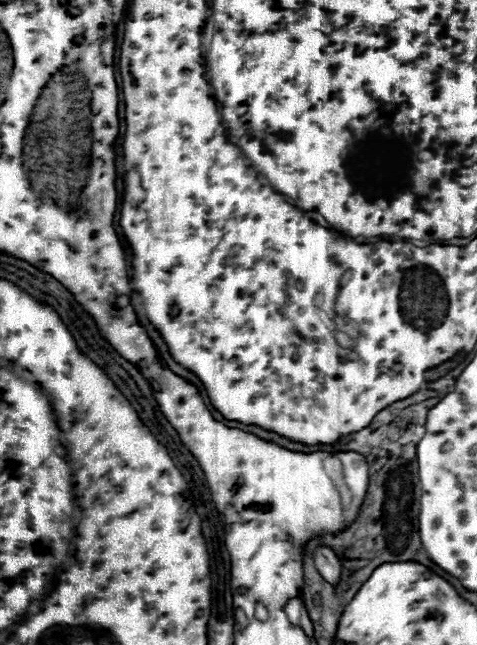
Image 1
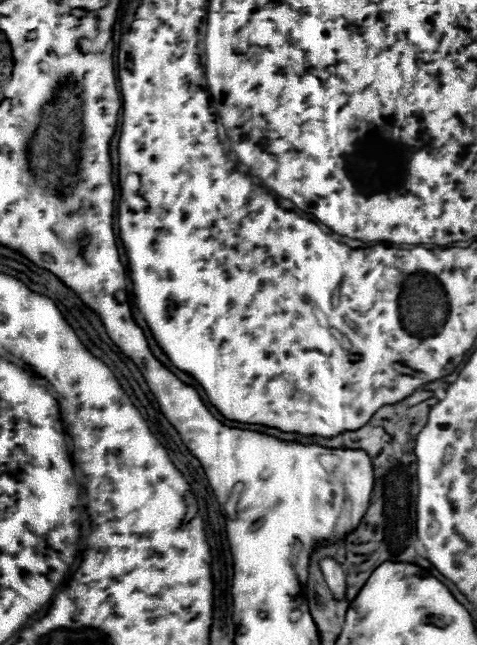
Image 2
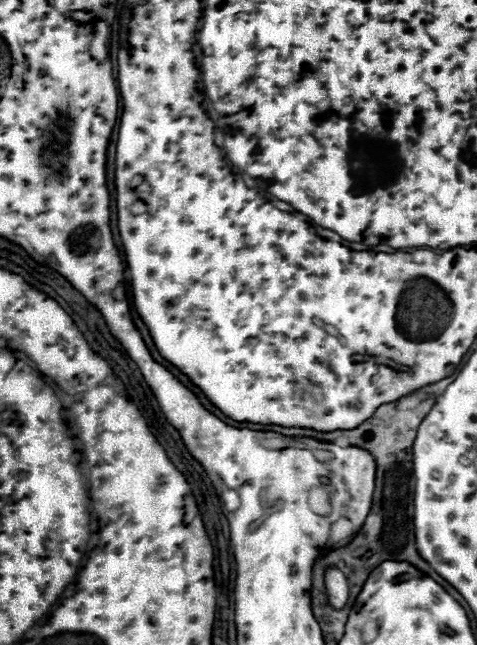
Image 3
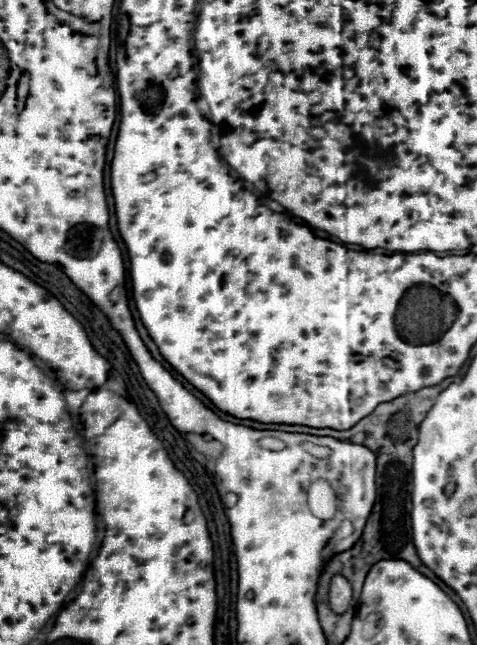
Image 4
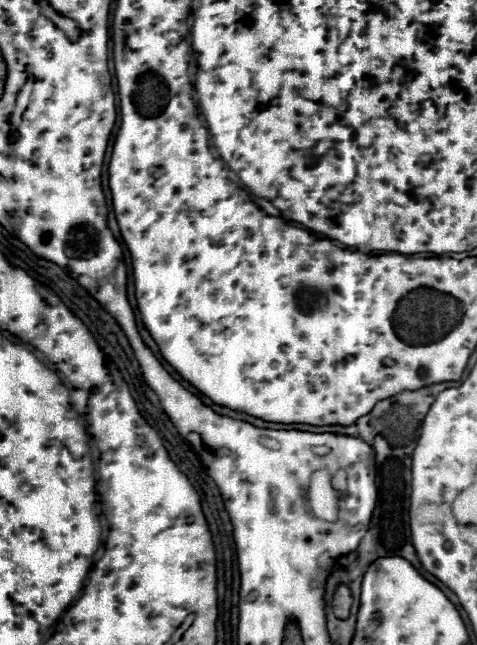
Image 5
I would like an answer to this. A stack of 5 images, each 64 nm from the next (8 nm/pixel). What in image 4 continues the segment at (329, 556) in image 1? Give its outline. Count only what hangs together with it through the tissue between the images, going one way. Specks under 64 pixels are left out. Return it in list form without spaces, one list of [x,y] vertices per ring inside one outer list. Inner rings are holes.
[[[334,576],[330,584],[330,608],[336,614],[344,614],[352,602],[352,588],[344,576]]]

